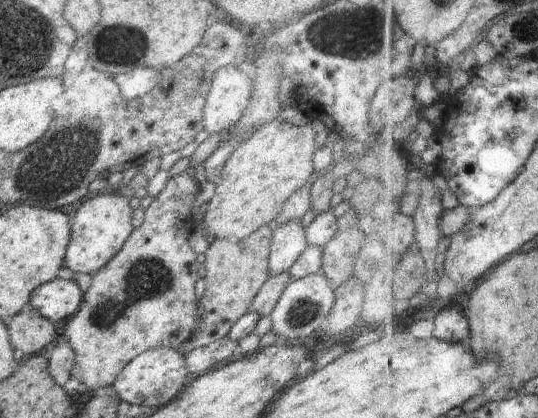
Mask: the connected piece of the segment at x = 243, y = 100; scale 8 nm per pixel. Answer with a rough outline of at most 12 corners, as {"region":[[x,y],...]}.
{"region":[[219,68],[202,109],[209,134],[229,134],[249,105],[252,79]]}

